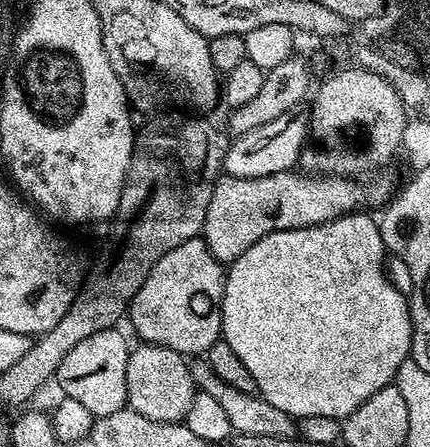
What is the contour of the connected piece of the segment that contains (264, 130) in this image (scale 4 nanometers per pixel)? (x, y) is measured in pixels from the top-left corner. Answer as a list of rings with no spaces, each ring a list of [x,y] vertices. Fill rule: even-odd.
[[[297,109],[286,113],[278,117],[278,121],[270,121],[270,125],[262,125],[258,129],[252,129],[248,134],[233,138],[233,143],[229,142],[224,152],[223,174],[253,179],[293,170],[299,164],[300,152],[304,150],[309,139],[309,112]]]

